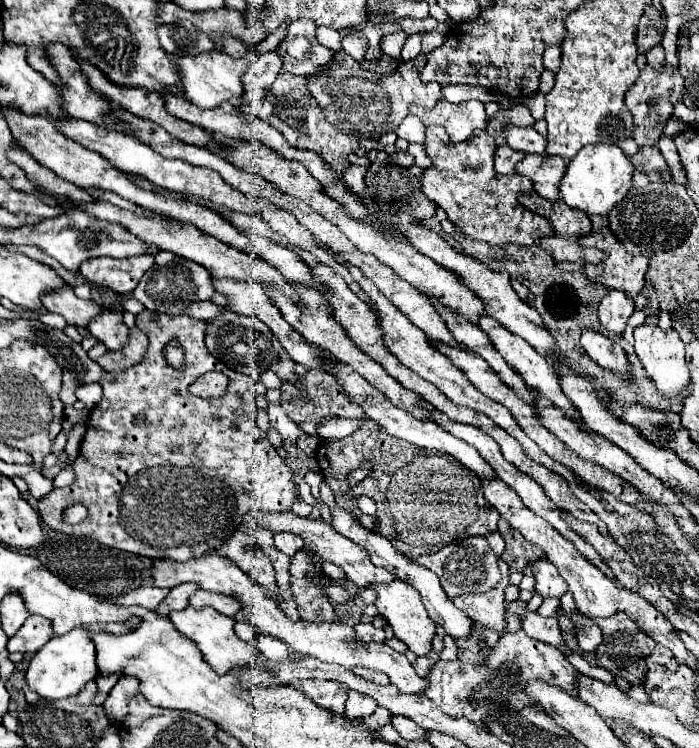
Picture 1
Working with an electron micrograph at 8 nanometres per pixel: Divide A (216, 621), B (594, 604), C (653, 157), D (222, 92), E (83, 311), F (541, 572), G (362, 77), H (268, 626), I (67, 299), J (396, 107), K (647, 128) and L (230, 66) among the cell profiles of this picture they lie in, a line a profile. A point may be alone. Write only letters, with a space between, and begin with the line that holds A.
A
B
C
D L
E I
F
G J
H
K

